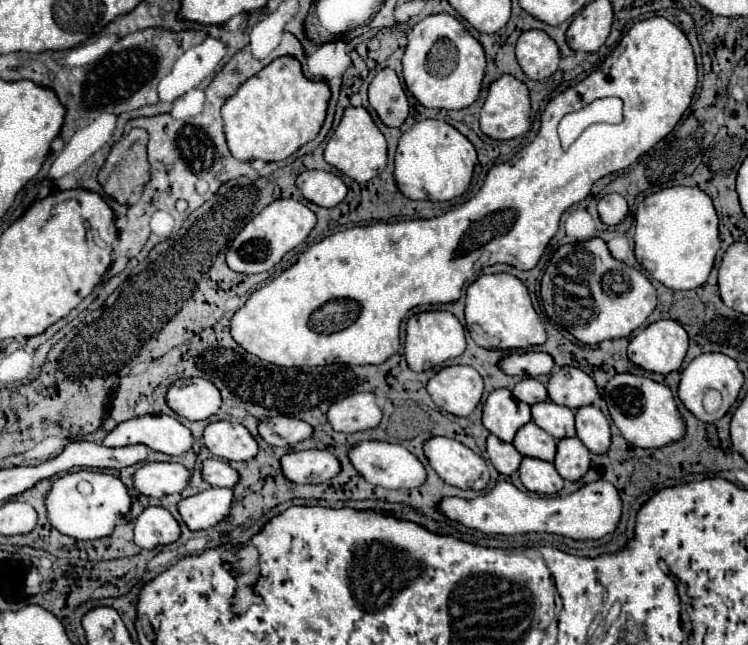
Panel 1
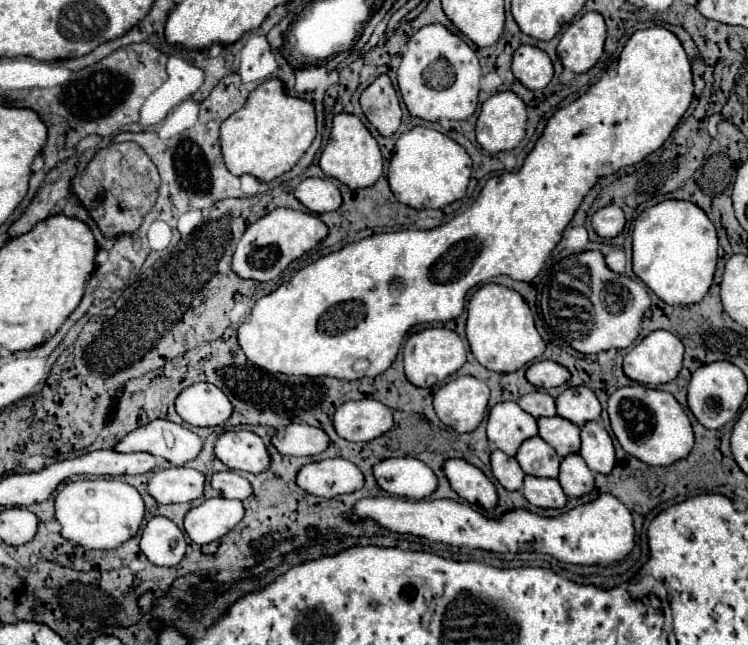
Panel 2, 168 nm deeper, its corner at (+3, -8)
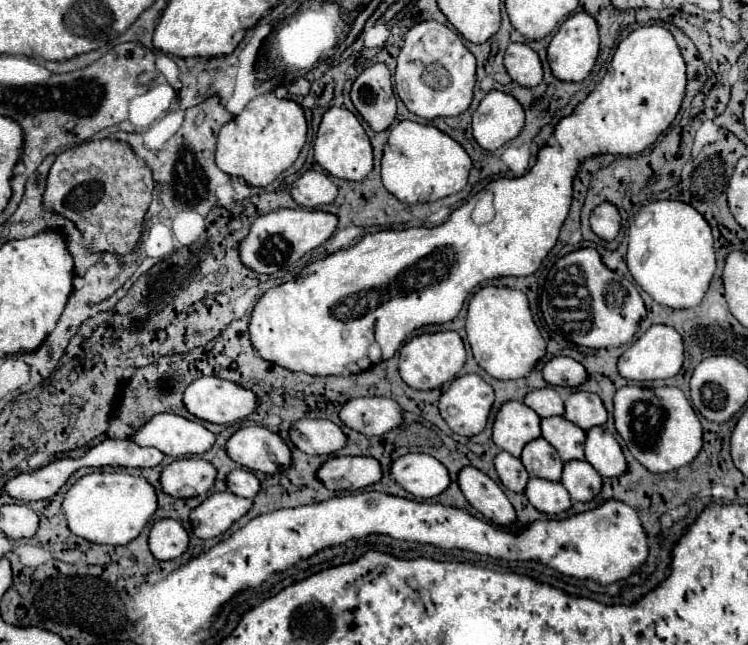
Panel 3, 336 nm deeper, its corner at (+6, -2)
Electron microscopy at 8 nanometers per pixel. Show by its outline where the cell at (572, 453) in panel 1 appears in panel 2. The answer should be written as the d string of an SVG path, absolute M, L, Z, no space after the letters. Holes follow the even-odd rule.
M581 455L565 457L561 461L561 471L559 471L557 479L569 497L583 497L583 495L591 493L593 483L595 483L595 475L585 465Z

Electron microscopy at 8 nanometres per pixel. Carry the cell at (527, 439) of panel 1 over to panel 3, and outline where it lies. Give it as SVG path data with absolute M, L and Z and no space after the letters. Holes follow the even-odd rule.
M538 437L530 443L526 443L520 459L530 477L540 477L540 479L548 479L548 481L560 481L560 477L562 477L564 463L560 461L556 449L544 437Z

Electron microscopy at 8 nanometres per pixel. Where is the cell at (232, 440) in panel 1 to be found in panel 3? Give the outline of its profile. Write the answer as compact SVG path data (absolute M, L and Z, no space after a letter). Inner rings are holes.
M260 425L238 429L226 441L226 453L246 469L262 473L278 473L292 463L288 445L276 433Z

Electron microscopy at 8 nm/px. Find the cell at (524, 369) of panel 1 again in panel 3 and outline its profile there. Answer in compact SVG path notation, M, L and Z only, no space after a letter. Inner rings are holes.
M552 357L544 365L542 375L550 385L564 385L564 387L578 387L580 383L586 381L586 369L570 357Z

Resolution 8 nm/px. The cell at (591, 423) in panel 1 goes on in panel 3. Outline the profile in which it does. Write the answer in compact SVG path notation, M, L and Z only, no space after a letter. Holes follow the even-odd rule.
M592 427L586 431L584 455L602 477L618 477L626 471L622 449L606 427Z

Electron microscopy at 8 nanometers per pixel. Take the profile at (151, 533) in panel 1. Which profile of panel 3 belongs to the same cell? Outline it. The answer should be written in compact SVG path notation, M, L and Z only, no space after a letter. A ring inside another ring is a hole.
M160 519L152 525L148 533L148 547L152 555L160 561L180 557L188 547L186 529L174 519Z

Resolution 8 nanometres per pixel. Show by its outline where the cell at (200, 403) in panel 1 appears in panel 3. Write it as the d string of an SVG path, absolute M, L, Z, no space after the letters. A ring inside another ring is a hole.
M200 377L186 387L184 405L202 421L230 425L254 411L256 397L226 379Z

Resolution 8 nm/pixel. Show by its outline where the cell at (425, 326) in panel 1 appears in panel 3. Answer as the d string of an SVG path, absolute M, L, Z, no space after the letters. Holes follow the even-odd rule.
M436 331L412 337L400 349L400 377L414 389L436 389L452 381L466 363L466 349L456 331Z

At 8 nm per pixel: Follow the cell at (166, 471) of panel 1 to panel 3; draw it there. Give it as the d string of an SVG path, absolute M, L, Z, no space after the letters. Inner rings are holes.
M178 459L160 473L160 487L172 497L194 497L206 493L216 477L216 469L204 459Z

